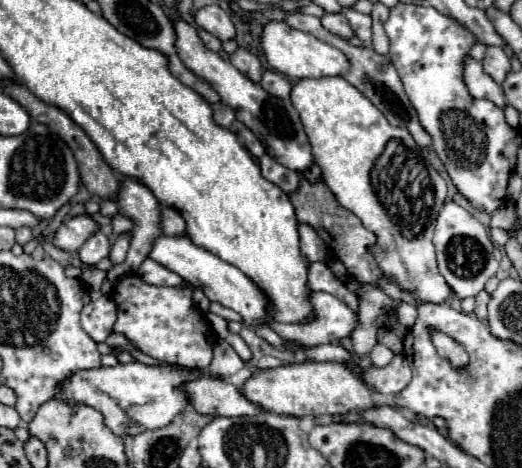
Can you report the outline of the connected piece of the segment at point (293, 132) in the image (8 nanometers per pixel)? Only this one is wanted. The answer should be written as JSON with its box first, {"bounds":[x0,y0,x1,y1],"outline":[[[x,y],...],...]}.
{"bounds":[174,20,312,172],"outline":[[[174,20],[174,32],[176,32],[176,52],[178,52],[180,60],[196,76],[214,84],[214,90],[220,94],[222,102],[228,104],[232,110],[236,110],[236,118],[240,122],[244,122],[264,142],[266,154],[290,170],[304,172],[312,164],[312,152],[310,152],[308,136],[302,128],[302,122],[300,122],[298,112],[294,110],[292,102],[270,96],[258,84],[250,82],[244,74],[240,74],[230,62],[224,62],[216,52],[210,52],[202,44],[202,40],[198,36],[198,28],[192,26],[190,22]]]}

